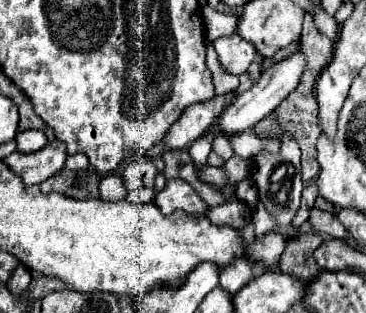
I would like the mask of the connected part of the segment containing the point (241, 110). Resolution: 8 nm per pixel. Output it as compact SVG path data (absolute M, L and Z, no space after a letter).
M301 47L297 51L293 51L287 59L283 59L281 63L275 63L271 65L271 69L263 71L263 75L259 77L259 81L245 93L241 93L233 105L229 105L225 109L225 113L219 117L217 121L217 127L229 135L235 135L235 133L241 133L241 131L247 131L251 129L257 121L265 119L295 87L297 87L297 81L301 79L301 73L305 71L305 53L301 53Z

